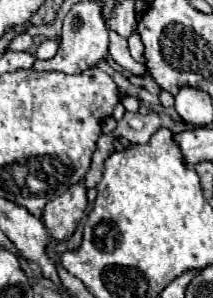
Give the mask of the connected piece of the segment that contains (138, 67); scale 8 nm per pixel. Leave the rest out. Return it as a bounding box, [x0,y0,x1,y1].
[109,30,145,76]

